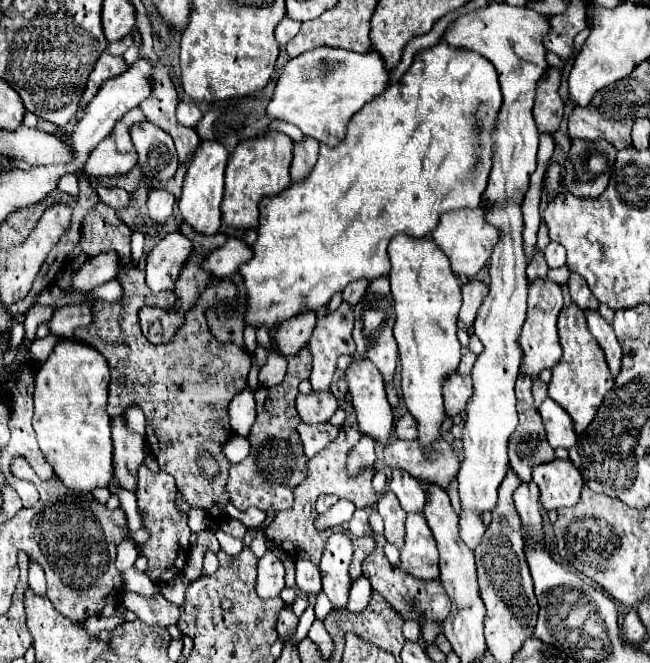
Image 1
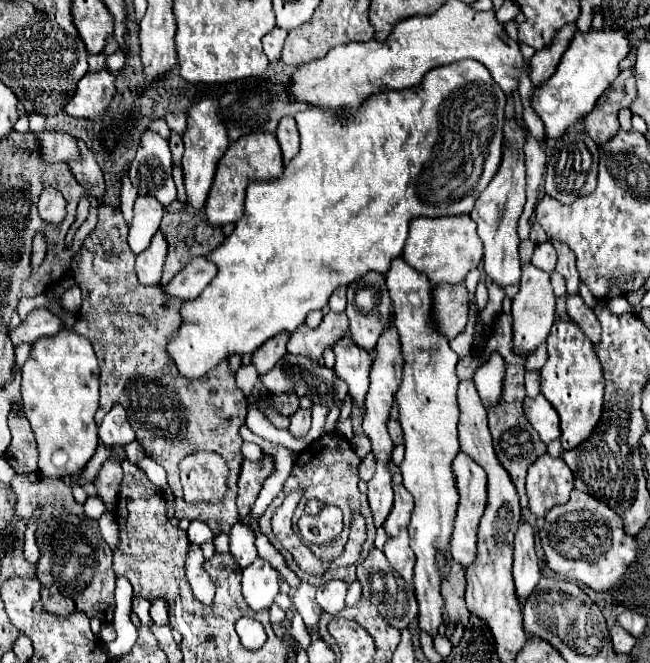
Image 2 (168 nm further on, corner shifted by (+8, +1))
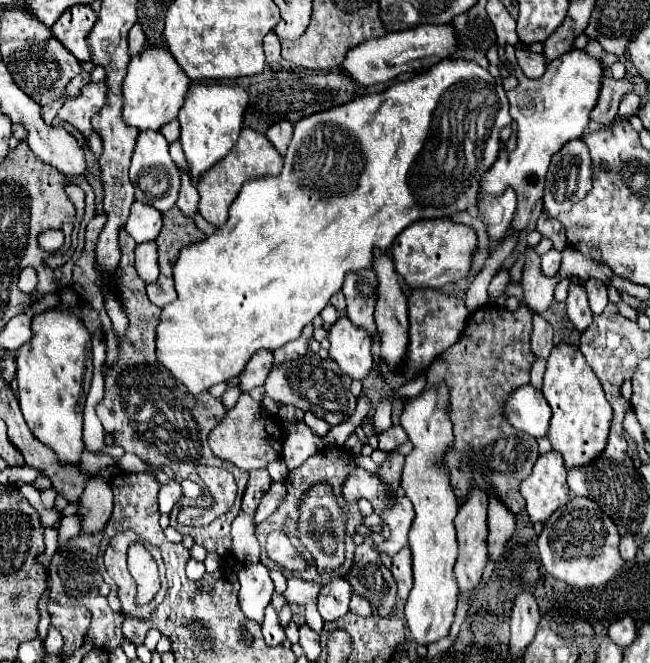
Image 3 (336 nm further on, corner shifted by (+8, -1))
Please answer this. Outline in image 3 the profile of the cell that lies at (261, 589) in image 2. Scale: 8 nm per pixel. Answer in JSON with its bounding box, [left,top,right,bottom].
[238,563,274,623]

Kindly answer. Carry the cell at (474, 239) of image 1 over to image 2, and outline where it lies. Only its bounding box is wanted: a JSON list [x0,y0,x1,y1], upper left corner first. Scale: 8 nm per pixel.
[402,215,482,283]

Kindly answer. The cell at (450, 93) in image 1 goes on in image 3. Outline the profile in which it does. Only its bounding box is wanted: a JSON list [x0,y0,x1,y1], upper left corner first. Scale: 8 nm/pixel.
[156,59,512,395]

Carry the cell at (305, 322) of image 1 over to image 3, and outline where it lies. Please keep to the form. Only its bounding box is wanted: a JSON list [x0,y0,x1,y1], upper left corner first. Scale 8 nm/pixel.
[240,349,274,391]

